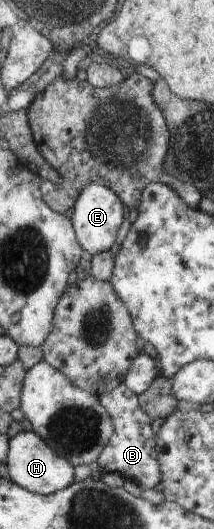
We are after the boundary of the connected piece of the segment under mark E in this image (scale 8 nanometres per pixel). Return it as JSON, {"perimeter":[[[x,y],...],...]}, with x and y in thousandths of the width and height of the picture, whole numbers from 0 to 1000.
{"perimeter":[[[411,344],[411,350],[374,361],[355,388],[336,391],[332,412],[341,412],[341,429],[360,439],[360,452],[397,474],[458,480],[509,476],[509,471],[528,467],[528,459],[547,452],[547,437],[556,437],[575,414],[589,412],[575,410],[575,384],[556,380],[556,374],[523,357],[453,344]]]}

